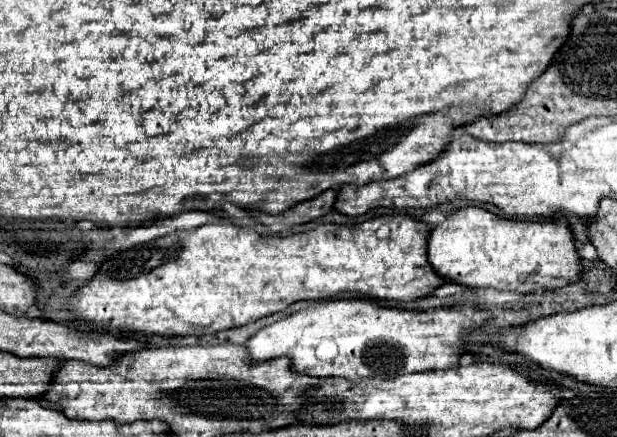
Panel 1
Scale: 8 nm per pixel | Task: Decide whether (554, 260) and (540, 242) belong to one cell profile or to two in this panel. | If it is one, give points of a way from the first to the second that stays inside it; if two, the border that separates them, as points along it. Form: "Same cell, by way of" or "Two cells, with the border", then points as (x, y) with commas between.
Same cell, by way of (546, 250)

